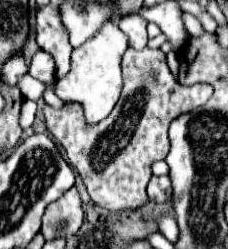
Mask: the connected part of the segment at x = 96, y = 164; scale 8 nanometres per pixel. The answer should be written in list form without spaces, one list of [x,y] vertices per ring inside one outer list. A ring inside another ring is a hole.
[[[128,47],[122,58],[122,78],[123,88],[118,104],[110,112],[108,118],[104,118],[98,124],[88,124],[84,118],[84,108],[80,104],[66,104],[64,110],[52,110],[50,106],[44,106],[44,116],[46,116],[46,126],[52,132],[52,136],[64,146],[68,164],[78,170],[82,176],[90,198],[112,212],[120,210],[136,210],[148,202],[146,196],[146,184],[152,176],[150,166],[156,160],[164,160],[168,150],[170,150],[170,140],[168,140],[168,126],[174,118],[178,118],[184,112],[196,110],[204,106],[204,102],[212,96],[212,86],[210,84],[194,84],[194,86],[182,86],[172,78],[168,64],[166,64],[166,54],[162,50],[134,50]],[[142,74],[156,74],[156,84],[146,84],[142,80]]]

